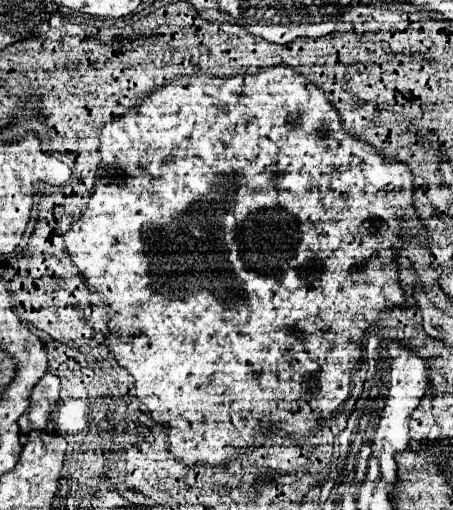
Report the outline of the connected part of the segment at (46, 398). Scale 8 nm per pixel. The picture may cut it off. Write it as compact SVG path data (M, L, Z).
M47 372L31 392L31 404L27 412L21 416L19 426L21 434L29 434L31 430L47 430L49 416L59 400L59 378Z

